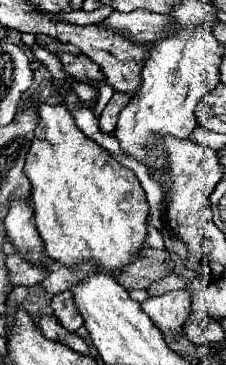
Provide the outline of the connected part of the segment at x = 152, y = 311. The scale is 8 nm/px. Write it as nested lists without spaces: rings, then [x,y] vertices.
[[[168,291],[142,301],[140,307],[162,333],[180,333],[186,317],[190,315],[190,293]]]

